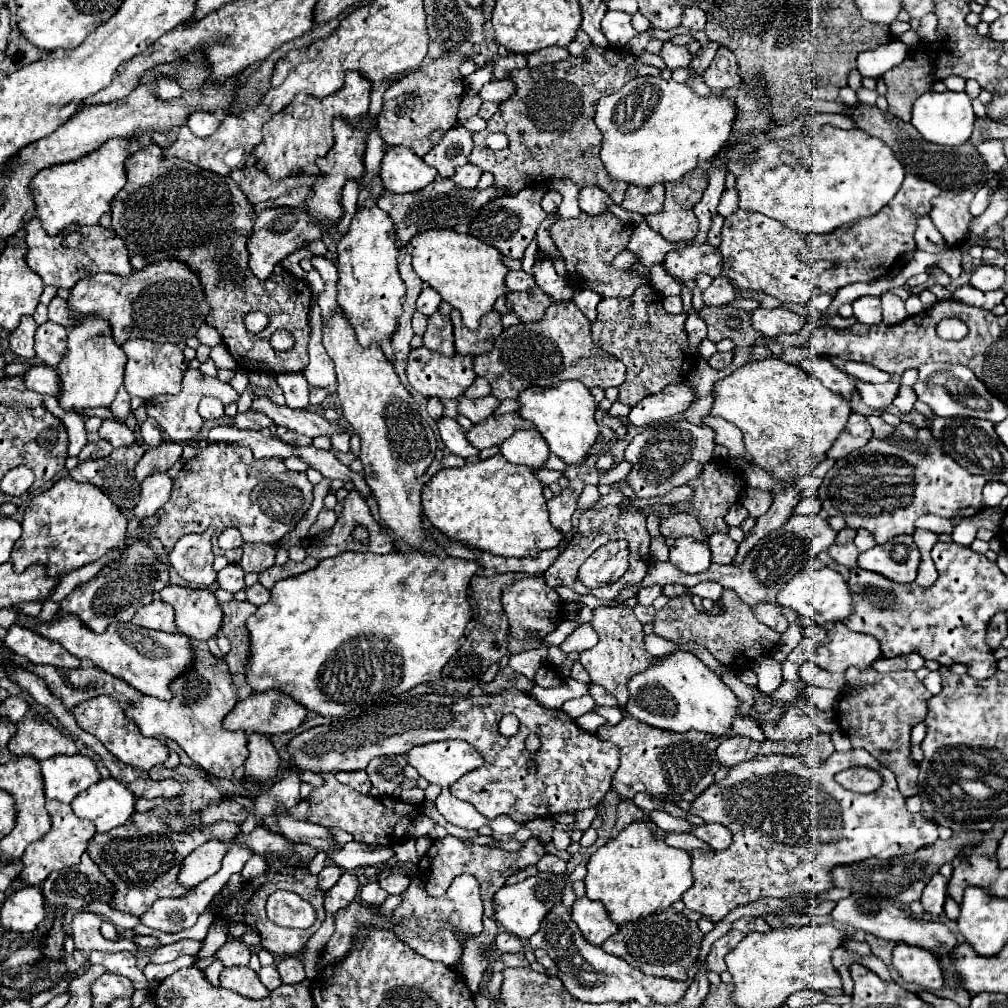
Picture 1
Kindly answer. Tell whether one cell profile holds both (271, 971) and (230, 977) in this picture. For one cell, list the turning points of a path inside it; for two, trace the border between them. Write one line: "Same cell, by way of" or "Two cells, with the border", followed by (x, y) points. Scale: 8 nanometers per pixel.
Two cells, with the border (258, 972), (259, 978), (261, 979), (263, 986), (265, 986), (265, 988), (270, 991)

